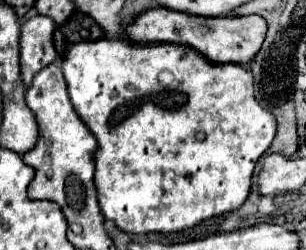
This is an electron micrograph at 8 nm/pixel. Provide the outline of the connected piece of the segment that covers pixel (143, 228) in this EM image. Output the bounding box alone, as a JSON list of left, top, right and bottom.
[62,38,276,234]

